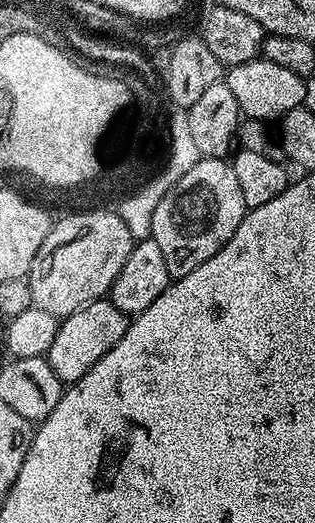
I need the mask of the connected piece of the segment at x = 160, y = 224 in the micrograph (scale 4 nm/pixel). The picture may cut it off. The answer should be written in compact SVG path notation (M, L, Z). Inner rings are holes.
M200 158L188 174L184 174L160 198L152 213L150 239L160 246L168 274L172 278L192 274L200 262L208 262L216 250L220 250L236 234L236 226L246 217L244 193L236 182L233 163L225 159Z

